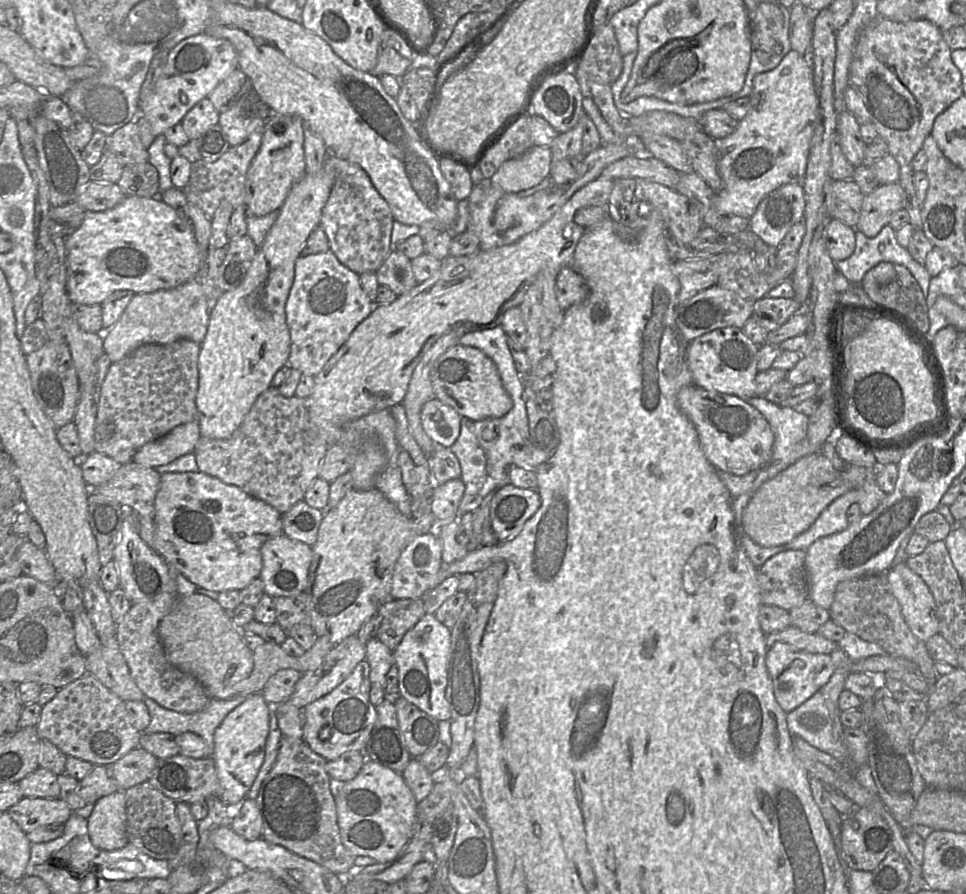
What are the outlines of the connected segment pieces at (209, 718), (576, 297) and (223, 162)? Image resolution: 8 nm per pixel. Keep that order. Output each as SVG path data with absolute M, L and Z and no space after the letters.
M235 696L230 699L211 699L206 707L194 713L182 713L161 707L152 699L144 697L143 702L150 714L150 722L143 733L170 733L177 735L193 732L199 735L212 753L215 730L224 718L247 697Z
M572 266L560 269L556 278L556 295L559 303L569 308L584 301L588 293L585 280Z
M264 124L253 130L245 142L230 147L215 161L201 159L191 163L190 178L182 191L187 202L198 206L206 217L211 217L209 244L213 248L222 248L230 242L226 233L227 227L234 210L241 205L245 205L246 173L260 148L263 128Z

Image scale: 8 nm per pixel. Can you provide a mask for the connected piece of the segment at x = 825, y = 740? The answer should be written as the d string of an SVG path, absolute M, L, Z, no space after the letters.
M842 666L837 668L826 684L812 697L786 715L788 730L793 737L802 738L810 745L829 753L838 760L845 760L847 756L843 739L844 726L840 720L841 710L838 706L838 698L845 689L844 684L849 673L851 672L848 672Z

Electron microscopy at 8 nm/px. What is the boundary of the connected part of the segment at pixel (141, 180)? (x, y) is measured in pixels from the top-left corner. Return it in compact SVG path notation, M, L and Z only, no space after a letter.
M148 162L124 166L117 184L126 197L158 198L158 171Z

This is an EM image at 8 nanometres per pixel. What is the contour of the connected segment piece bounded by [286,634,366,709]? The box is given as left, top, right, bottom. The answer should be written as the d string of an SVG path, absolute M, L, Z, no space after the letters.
M357 634L334 645L317 669L302 674L286 702L304 709L330 693L365 660L365 647L366 644L359 640Z

